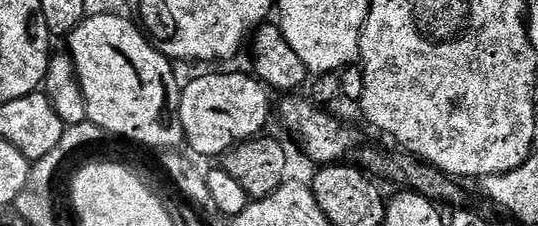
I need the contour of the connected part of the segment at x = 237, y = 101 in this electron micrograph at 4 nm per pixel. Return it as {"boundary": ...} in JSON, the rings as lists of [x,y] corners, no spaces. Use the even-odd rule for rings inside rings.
{"boundary":[[[202,74],[182,90],[178,98],[178,126],[190,145],[189,153],[217,159],[240,142],[259,137],[266,126],[266,94],[263,83],[246,74]]]}

